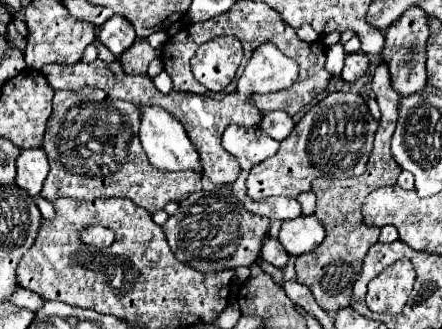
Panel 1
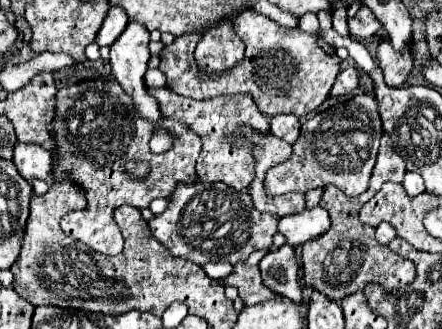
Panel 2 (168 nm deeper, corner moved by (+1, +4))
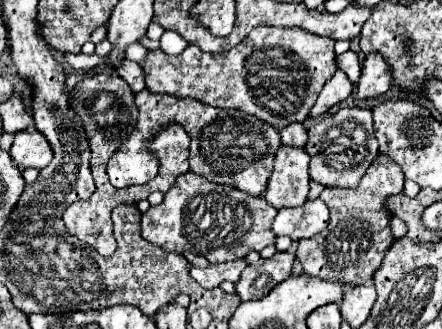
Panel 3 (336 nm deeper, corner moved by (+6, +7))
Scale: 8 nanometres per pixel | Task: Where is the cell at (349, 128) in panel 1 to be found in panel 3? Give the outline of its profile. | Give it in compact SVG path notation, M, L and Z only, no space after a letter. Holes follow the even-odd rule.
M340 108L336 114L332 116L324 116L318 124L314 124L308 130L308 144L306 150L310 154L310 178L320 182L322 186L332 186L332 188L356 188L356 184L360 182L360 178L364 176L364 172L368 170L368 166L374 162L374 158L378 156L378 144L376 144L376 136L374 136L374 126L372 126L372 110L364 110L364 108Z

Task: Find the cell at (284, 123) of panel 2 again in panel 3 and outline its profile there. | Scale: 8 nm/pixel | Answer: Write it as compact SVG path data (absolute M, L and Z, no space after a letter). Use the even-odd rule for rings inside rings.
M290 124L288 128L280 130L280 136L282 136L282 144L284 146L298 146L298 148L304 148L306 142L308 142L308 132L304 128L304 124Z

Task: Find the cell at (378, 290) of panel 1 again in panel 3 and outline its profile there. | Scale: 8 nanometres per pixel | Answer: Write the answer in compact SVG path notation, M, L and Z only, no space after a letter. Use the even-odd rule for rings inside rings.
M380 154L372 162L358 188L324 188L320 200L324 200L330 208L328 228L314 238L300 240L296 248L296 258L302 262L304 272L322 280L346 282L354 286L364 284L364 280L368 280L380 268L386 250L396 240L390 230L392 212L384 204L386 198L390 198L392 194L400 194L402 190L404 174L400 172L400 166L392 164L392 160L384 154Z

